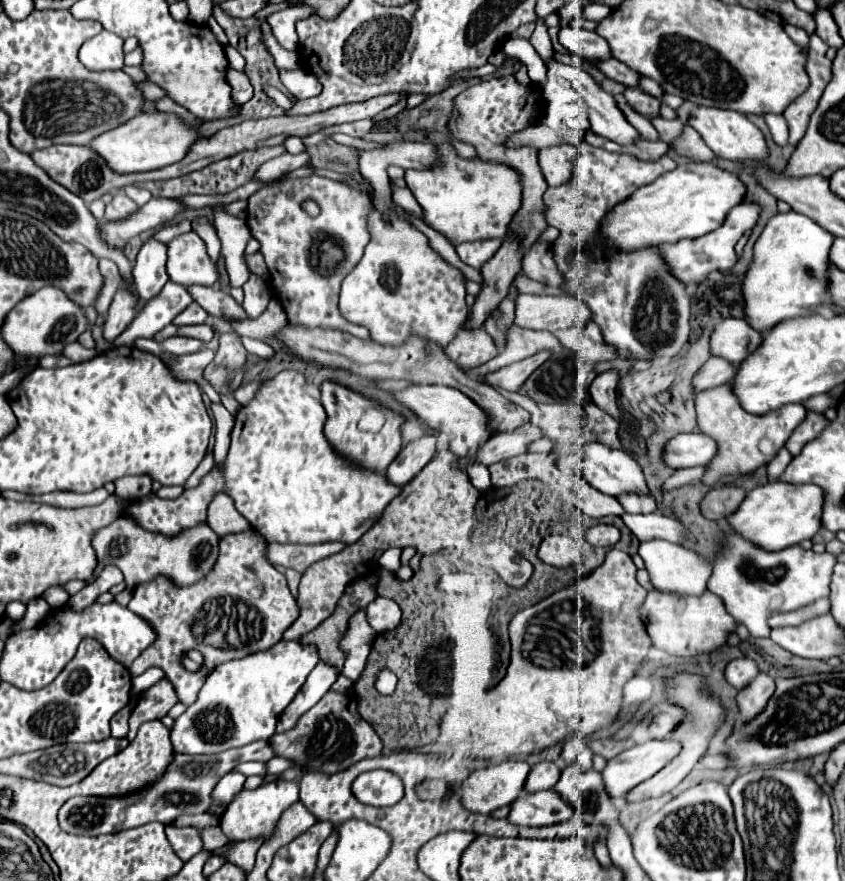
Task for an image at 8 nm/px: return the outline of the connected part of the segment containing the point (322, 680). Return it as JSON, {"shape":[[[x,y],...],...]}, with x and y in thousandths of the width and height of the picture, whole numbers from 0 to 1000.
{"shape":[[[378,751],[370,758],[370,763],[366,765],[366,770],[363,770],[361,779],[356,781],[356,785],[349,790],[349,795],[333,810],[333,817],[328,820],[328,831],[344,829],[347,822],[351,822],[354,813],[359,813],[361,806],[366,806],[368,801],[373,801],[382,792],[382,788],[394,779],[399,767],[401,767],[399,758],[394,758],[392,754]]]}

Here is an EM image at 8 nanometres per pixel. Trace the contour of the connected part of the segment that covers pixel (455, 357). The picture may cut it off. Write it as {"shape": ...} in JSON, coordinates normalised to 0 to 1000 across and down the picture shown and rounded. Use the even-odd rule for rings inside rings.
{"shape":[[[548,365],[546,372],[541,375],[538,386],[534,386],[529,390],[527,400],[543,418],[555,420],[555,418],[579,411],[593,397],[588,395],[588,390],[583,390],[583,384],[579,379],[574,379],[572,370],[553,372]]]}

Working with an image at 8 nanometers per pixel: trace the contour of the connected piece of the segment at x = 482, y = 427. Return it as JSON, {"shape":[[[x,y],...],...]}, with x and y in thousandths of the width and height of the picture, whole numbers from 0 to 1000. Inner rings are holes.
{"shape":[[[503,436],[503,438],[486,438],[482,443],[475,443],[467,447],[472,456],[477,456],[482,463],[486,463],[498,477],[503,477],[508,481],[508,486],[524,490],[531,495],[531,509],[538,518],[543,520],[553,520],[553,531],[550,538],[555,543],[555,547],[564,554],[564,556],[576,556],[581,552],[581,540],[576,529],[572,529],[569,524],[562,522],[564,511],[569,509],[569,504],[574,504],[583,488],[579,484],[579,470],[564,461],[553,447],[548,447],[541,440],[534,438],[524,438],[524,436]]]}

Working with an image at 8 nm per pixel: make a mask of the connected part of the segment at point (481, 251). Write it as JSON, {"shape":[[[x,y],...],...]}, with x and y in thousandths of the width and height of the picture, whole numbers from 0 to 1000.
{"shape":[[[562,272],[562,275],[550,275],[550,277],[541,277],[541,291],[546,293],[546,297],[560,302],[560,304],[569,304],[593,279],[595,272]]]}

